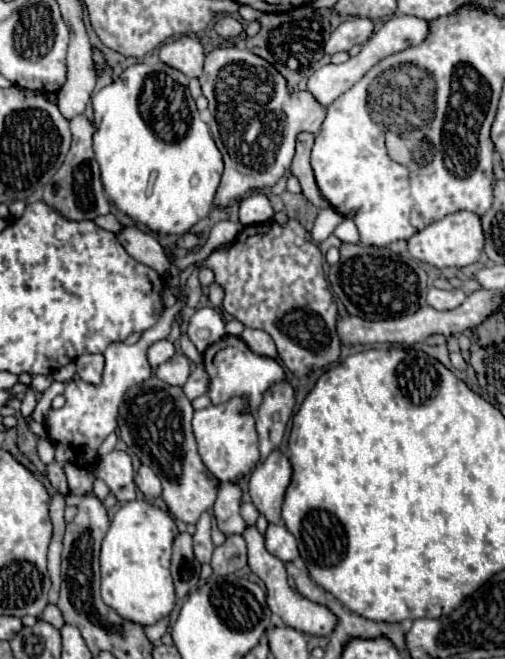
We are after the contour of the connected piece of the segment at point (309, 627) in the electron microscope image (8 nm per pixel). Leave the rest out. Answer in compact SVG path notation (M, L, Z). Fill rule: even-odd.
M246 525L240 535L246 539L246 545L248 545L248 567L250 567L250 571L256 573L264 581L264 585L266 585L266 591L268 591L268 607L270 607L272 615L280 617L284 625L294 627L298 631L328 637L332 633L334 625L336 625L336 617L330 613L330 609L324 607L324 605L312 603L312 601L304 599L300 593L296 593L296 591L290 589L290 585L286 581L284 563L278 557L274 557L272 553L266 551L264 537L258 533L258 529L254 525Z

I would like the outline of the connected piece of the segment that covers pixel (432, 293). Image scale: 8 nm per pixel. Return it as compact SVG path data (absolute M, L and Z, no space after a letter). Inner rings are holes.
M436 287L428 289L428 305L438 311L456 309L458 305L462 305L464 299L466 299L466 293L460 289L450 289L450 291L442 291Z

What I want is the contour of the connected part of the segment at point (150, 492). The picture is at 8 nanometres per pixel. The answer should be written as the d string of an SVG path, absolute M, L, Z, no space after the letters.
M142 465L142 467L138 469L138 473L136 473L136 487L138 487L144 495L148 495L148 497L158 497L160 491L162 491L156 473L154 473L150 467L146 467L146 465Z

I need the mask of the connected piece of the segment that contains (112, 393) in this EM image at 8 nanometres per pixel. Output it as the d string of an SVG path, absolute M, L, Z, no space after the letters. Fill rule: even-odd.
M166 309L162 313L162 317L158 319L158 323L154 327L150 327L148 331L142 333L142 337L134 343L112 343L106 351L106 367L104 367L104 375L102 375L102 385L94 387L78 377L74 377L72 381L66 383L66 403L60 409L50 409L48 413L48 437L52 441L52 445L56 447L56 463L48 465L48 479L54 485L56 491L60 493L68 493L68 485L66 485L66 475L62 471L64 463L76 463L80 467L88 467L96 461L96 451L100 447L100 443L118 429L118 407L122 403L122 397L126 395L126 389L146 381L152 375L152 367L148 363L148 349L154 341L162 341L168 339L170 333L170 325L174 321L176 309Z

